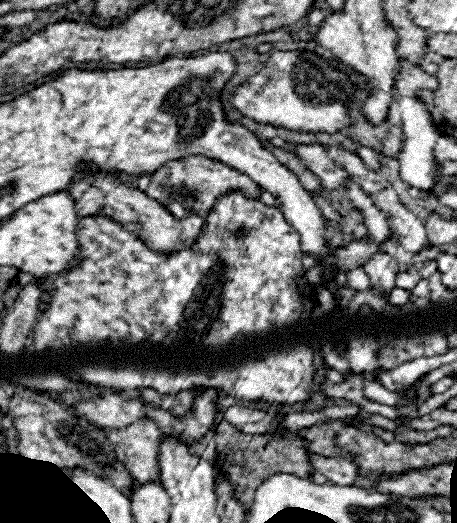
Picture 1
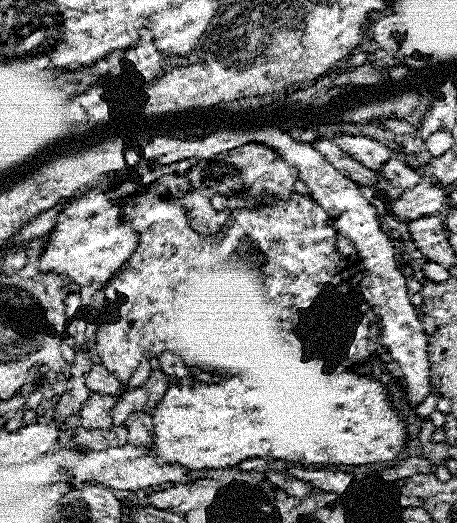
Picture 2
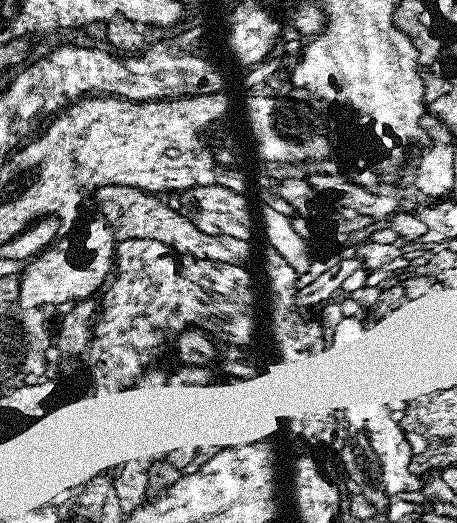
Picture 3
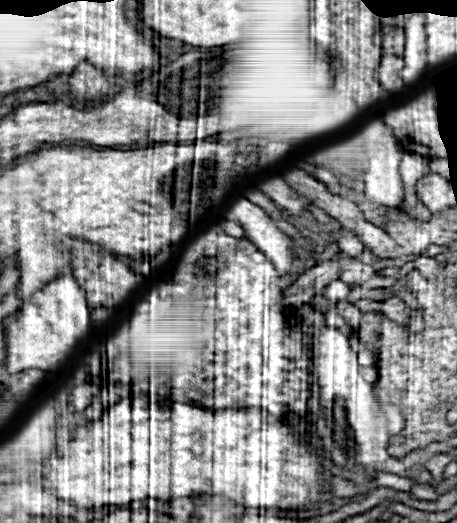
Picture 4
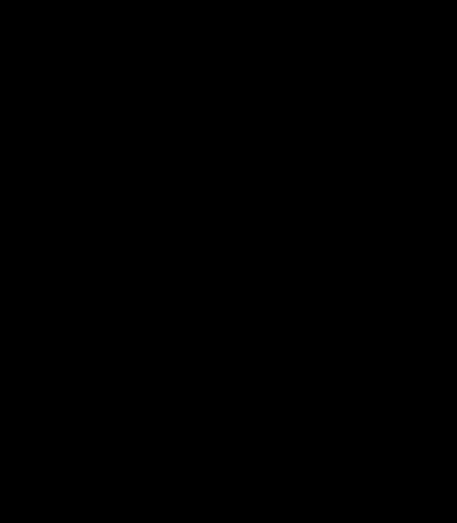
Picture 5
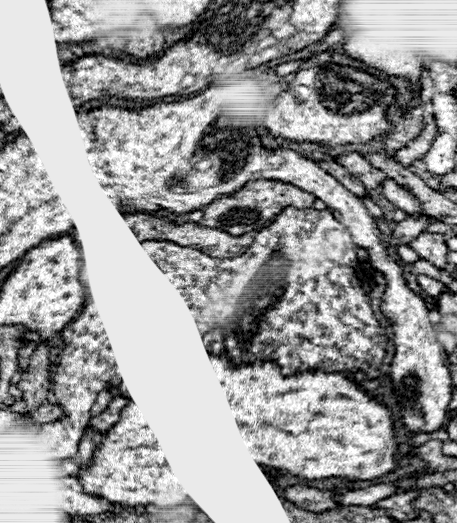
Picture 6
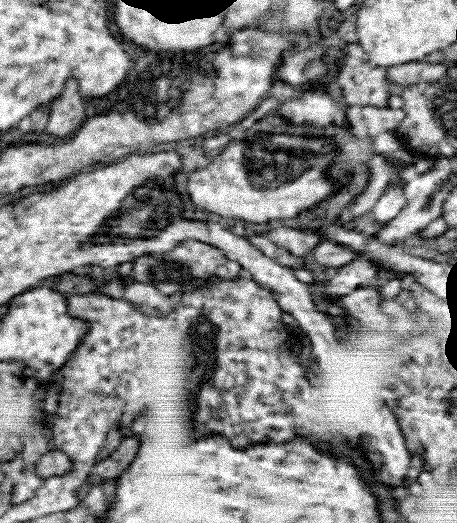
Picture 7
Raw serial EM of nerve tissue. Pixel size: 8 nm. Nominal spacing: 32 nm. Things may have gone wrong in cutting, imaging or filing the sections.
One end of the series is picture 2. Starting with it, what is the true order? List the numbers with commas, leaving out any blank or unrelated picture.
2, 7, 6, 1, 4, 3

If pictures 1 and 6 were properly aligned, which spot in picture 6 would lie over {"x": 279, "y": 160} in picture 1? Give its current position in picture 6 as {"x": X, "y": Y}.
{"x": 321, "y": 168}

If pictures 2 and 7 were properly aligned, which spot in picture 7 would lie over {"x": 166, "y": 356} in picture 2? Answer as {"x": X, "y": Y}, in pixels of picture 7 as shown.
{"x": 137, "y": 424}

